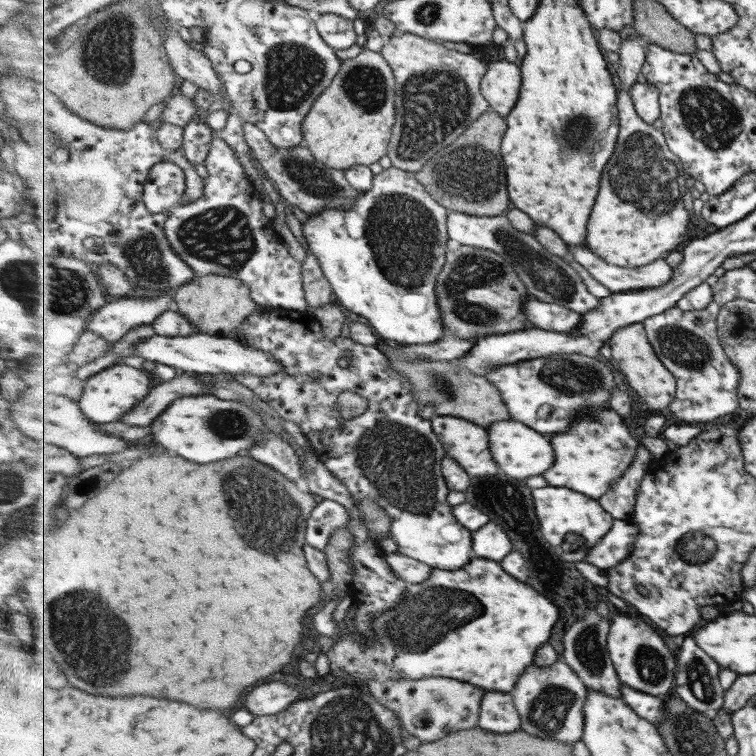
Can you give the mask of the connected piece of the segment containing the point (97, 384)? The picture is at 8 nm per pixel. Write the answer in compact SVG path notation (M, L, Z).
M121 362L110 366L100 373L94 374L86 380L84 392L79 400L79 404L83 413L93 423L109 423L119 422L121 418L125 418L131 410L135 410L135 406L151 394L152 388L156 385L151 373L141 369L127 366Z

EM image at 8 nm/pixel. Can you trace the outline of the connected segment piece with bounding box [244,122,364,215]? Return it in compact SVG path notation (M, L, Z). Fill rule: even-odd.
M245 122L245 138L252 156L267 178L273 180L282 196L282 201L296 205L308 215L314 215L328 208L337 207L352 213L356 198L364 191L355 189L347 181L344 170L331 168L316 159L305 144L288 149L278 149L258 126Z

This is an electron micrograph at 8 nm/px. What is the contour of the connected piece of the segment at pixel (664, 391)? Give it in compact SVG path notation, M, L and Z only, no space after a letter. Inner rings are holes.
M635 322L617 329L610 340L610 348L629 386L647 404L648 408L656 414L659 414L661 410L670 410L677 395L676 378L664 362L660 361L659 355L649 340L644 323Z

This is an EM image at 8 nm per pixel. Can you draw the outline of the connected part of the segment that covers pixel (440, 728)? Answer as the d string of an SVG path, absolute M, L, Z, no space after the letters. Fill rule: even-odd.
M431 677L419 680L408 678L367 682L368 692L383 706L393 710L406 734L421 738L423 742L435 742L457 730L469 730L480 724L481 703L487 690L456 678Z

